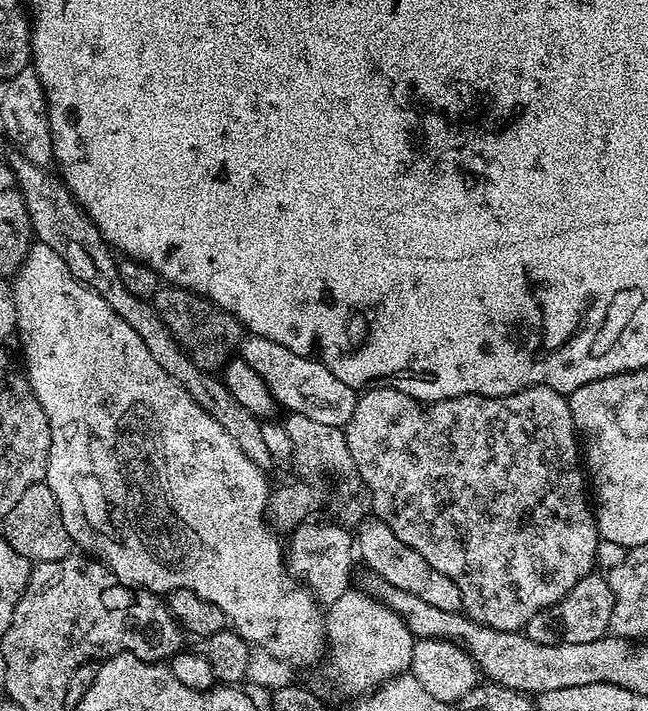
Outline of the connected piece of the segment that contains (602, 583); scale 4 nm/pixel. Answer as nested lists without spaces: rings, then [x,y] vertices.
[[[593,572],[580,579],[566,598],[536,614],[524,629],[525,633],[534,642],[548,645],[552,645],[552,640],[578,644],[598,641],[609,635],[611,628],[608,627],[614,623],[610,600],[616,600],[612,587],[603,575],[600,577],[599,573]]]

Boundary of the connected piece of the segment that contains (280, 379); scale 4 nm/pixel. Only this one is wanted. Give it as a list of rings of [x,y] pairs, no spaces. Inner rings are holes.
[[[257,334],[249,335],[242,348],[242,359],[261,376],[277,401],[283,407],[284,404],[288,407],[287,411],[289,413],[308,415],[317,422],[324,422],[327,425],[343,429],[350,422],[350,418],[356,409],[356,401],[358,399],[357,389],[351,388],[342,378],[330,371],[327,364],[316,358],[311,360],[312,358],[311,355],[295,352],[286,345],[279,344],[266,336],[259,336]]]

